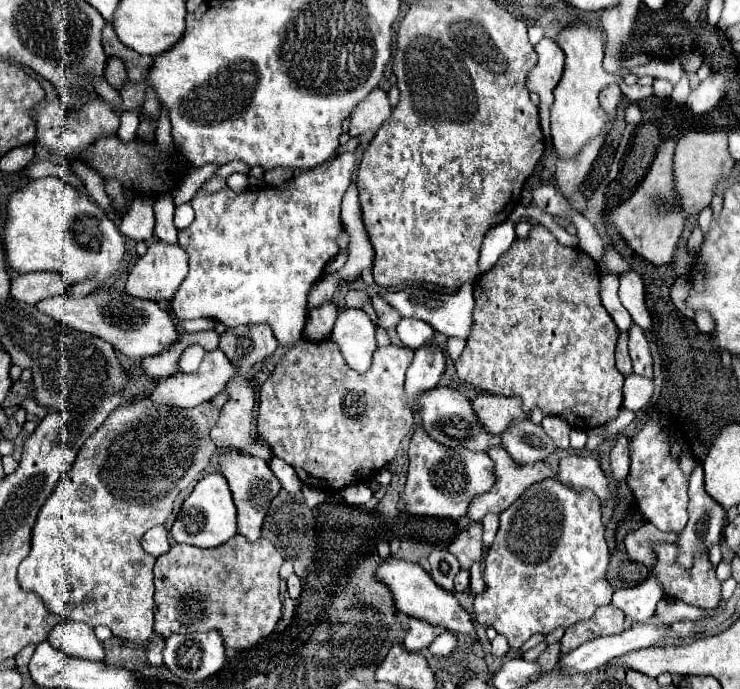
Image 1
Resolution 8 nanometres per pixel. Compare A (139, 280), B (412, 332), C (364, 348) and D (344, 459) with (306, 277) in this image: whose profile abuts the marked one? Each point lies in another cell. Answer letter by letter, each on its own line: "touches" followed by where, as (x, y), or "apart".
A: touches (187, 269)
B: apart
C: apart
D: touches (295, 342)

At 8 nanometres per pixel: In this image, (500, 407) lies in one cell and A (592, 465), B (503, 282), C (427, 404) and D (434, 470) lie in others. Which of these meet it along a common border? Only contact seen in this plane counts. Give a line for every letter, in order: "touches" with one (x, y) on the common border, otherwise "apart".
A: apart
B: touches (511, 395)
C: touches (481, 423)
D: apart

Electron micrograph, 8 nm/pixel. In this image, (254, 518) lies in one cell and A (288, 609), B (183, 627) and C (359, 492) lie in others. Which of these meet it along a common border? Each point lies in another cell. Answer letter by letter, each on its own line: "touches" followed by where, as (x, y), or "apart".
A: apart
B: touches (248, 540)
C: apart

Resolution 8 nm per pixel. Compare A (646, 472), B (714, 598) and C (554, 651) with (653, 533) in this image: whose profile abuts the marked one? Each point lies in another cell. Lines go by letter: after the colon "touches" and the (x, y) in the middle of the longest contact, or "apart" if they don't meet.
A: touches (660, 529)
B: touches (654, 551)
C: apart

